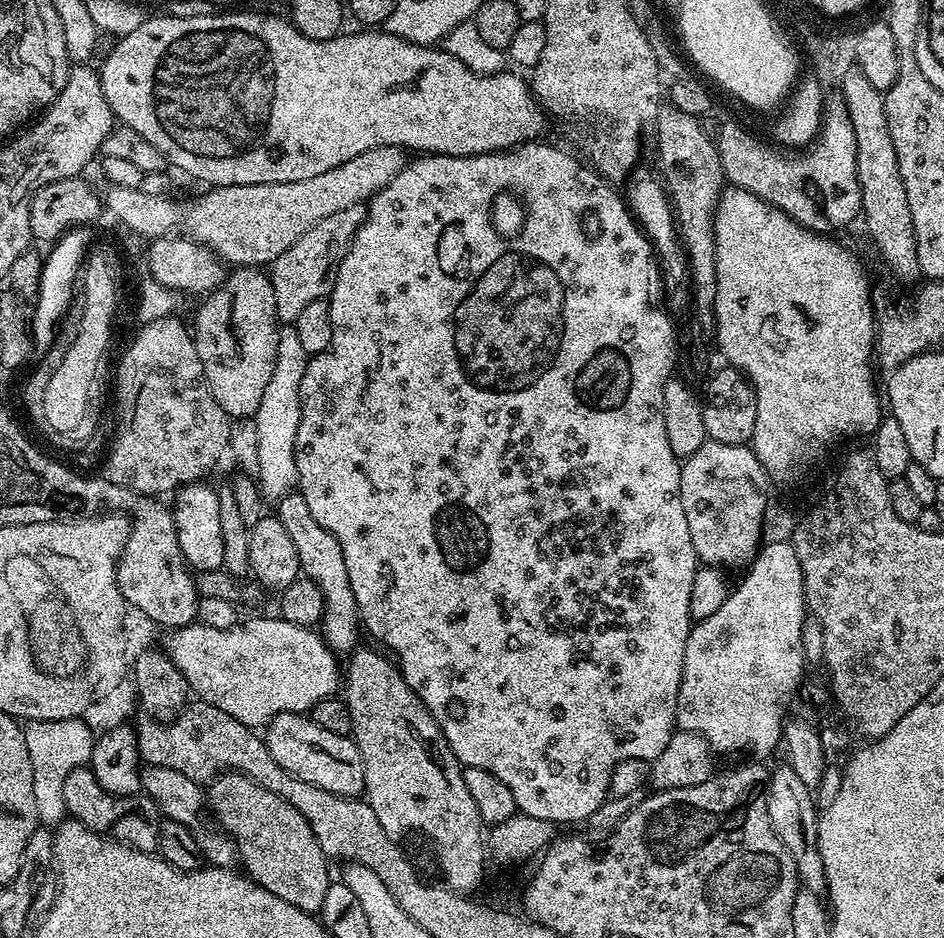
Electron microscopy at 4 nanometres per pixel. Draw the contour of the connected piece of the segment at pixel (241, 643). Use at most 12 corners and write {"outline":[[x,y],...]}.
{"outline":[[279,618],[167,633],[205,704],[256,730],[335,697],[319,631]]}

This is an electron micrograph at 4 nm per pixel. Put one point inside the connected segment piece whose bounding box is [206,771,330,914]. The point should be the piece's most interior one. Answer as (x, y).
(278, 849)

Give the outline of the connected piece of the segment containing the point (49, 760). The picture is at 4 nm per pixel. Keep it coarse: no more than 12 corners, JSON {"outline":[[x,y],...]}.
{"outline":[[86,720],[29,721],[37,819],[67,815],[63,783],[95,744]]}

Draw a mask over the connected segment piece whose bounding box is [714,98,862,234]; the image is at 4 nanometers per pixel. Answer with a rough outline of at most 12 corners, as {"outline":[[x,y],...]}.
{"outline":[[827,101],[803,150],[740,124],[714,139],[731,187],[828,234],[862,212],[858,142]]}

